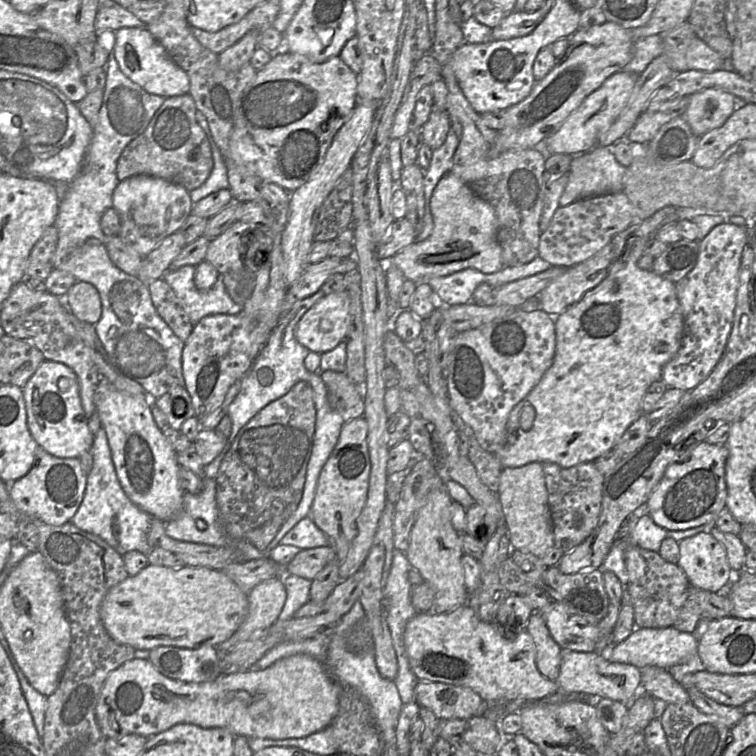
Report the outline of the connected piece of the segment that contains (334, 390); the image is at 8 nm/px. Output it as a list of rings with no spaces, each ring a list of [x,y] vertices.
[[[321,372],[330,404],[343,418],[344,422],[362,417],[364,414],[363,386],[353,383],[346,372]]]

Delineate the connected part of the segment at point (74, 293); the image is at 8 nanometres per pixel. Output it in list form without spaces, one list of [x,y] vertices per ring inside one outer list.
[[[77,281],[64,297],[68,310],[78,320],[95,326],[102,315],[98,290],[90,283]]]

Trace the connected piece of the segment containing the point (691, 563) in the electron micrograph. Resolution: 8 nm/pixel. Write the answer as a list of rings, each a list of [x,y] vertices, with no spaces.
[[[700,532],[679,542],[677,565],[691,586],[702,590],[722,592],[733,580],[725,548],[708,532]]]

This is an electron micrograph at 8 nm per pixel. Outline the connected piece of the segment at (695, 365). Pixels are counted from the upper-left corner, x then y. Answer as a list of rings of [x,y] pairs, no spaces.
[[[730,222],[717,225],[699,242],[696,266],[680,282],[675,283],[683,314],[684,331],[678,352],[662,369],[661,380],[668,388],[677,388],[685,392],[693,390],[708,378],[720,361],[733,326],[742,254],[747,243],[748,230],[745,227]]]

